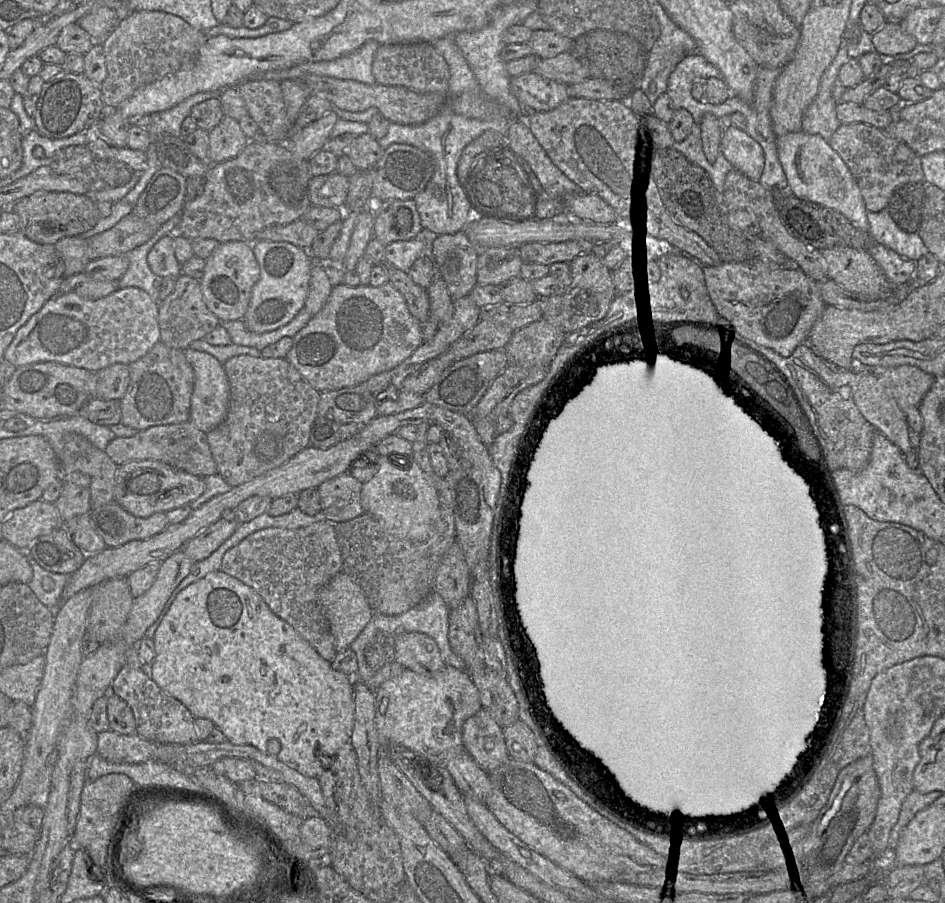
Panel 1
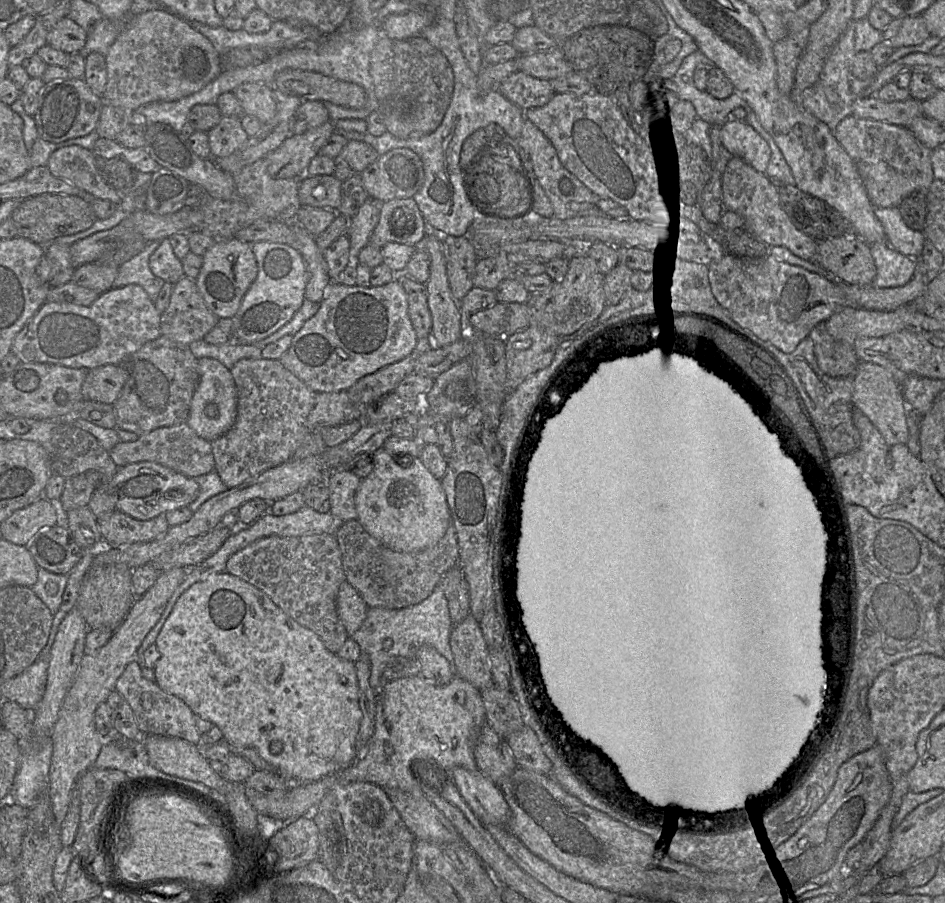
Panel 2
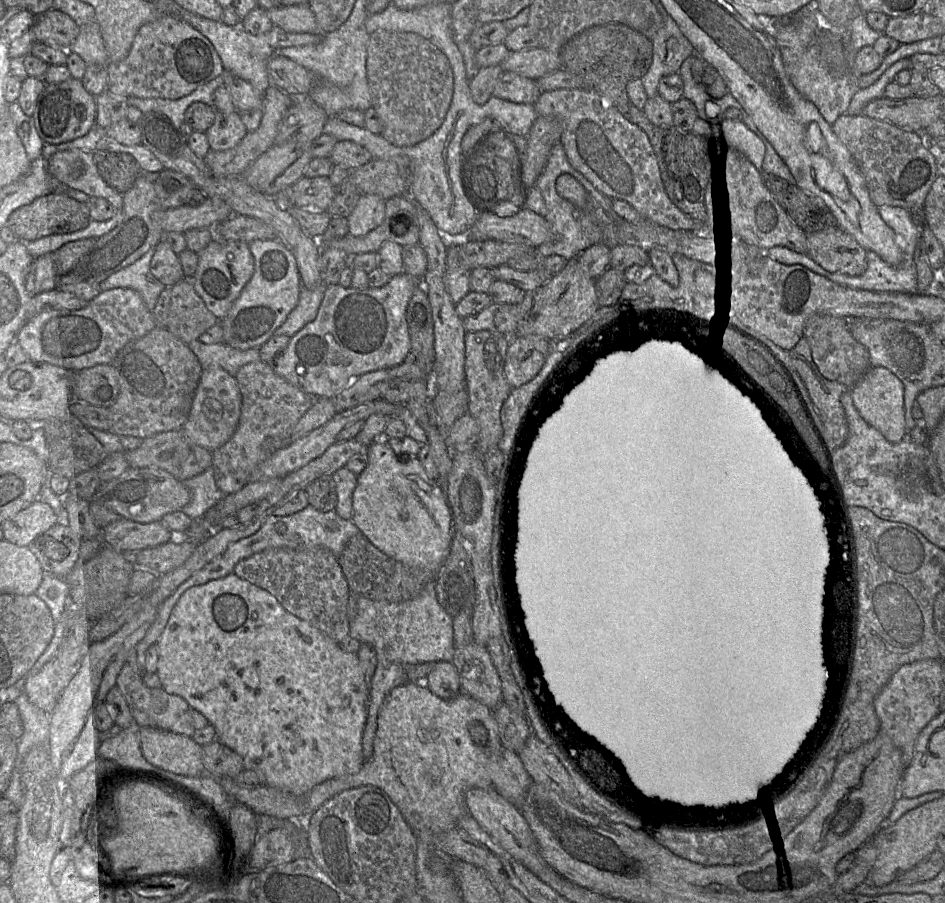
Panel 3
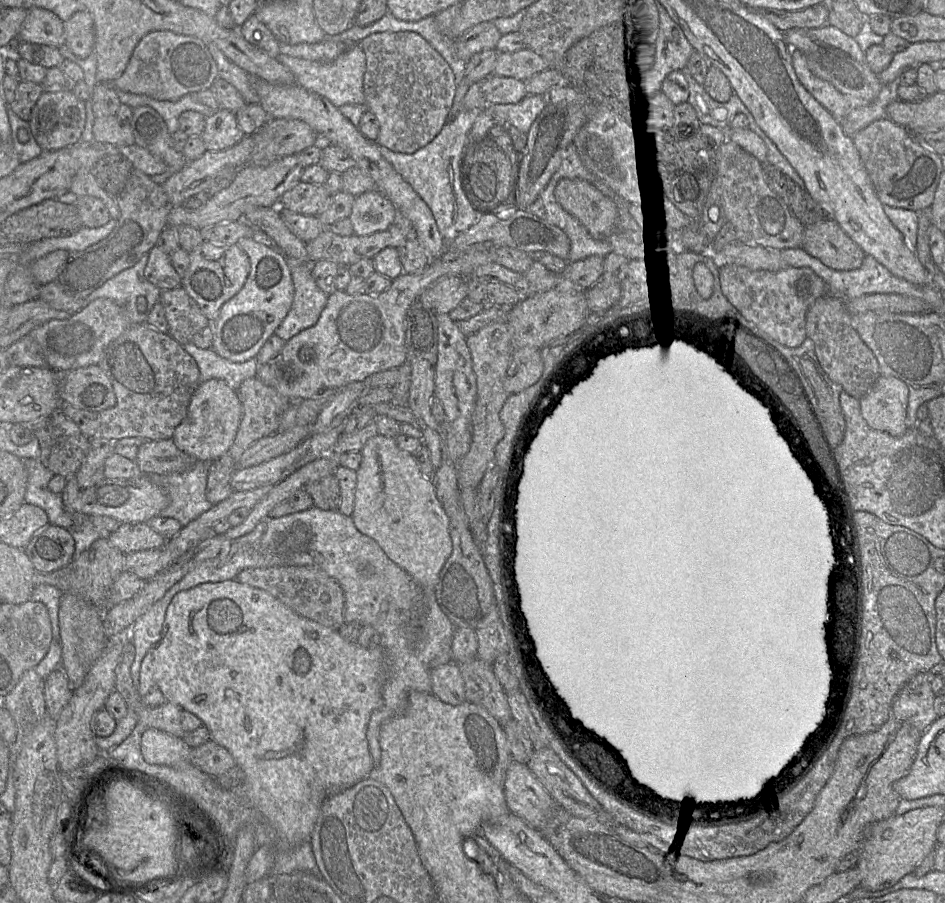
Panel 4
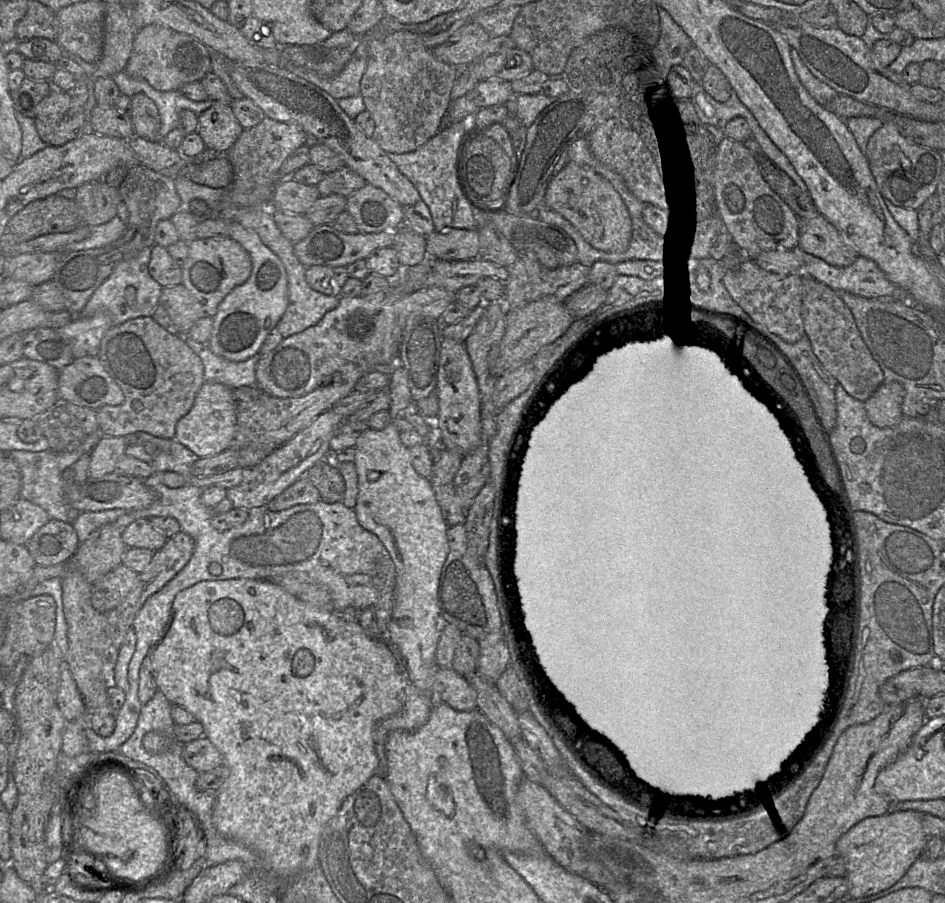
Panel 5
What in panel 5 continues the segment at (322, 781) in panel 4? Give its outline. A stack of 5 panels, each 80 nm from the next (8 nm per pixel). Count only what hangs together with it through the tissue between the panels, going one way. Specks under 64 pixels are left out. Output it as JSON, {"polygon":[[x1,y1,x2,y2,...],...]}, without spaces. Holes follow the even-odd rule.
{"polygon":[[237,578,201,581,176,594,169,621,149,655,158,689,172,705,183,707,202,724,204,736,217,748,223,757,223,764,229,768,229,776,216,791,213,822,218,832,253,850,263,866,283,880,282,887,296,874,313,869,318,865,319,843,324,827,338,813,343,801,377,772,376,726,397,714,406,701,405,689,411,682,405,663,389,638,389,630,387,634,369,635,359,622,344,620,341,612,321,610,267,580]]}

